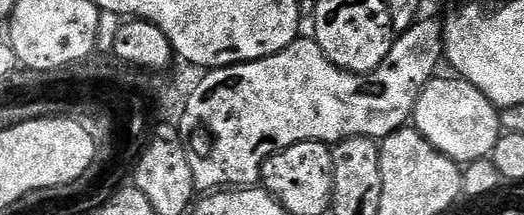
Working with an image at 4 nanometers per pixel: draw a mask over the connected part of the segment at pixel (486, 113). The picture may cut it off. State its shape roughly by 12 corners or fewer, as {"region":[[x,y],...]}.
{"region":[[436,76],[414,128],[450,161],[490,158],[500,110],[476,85]]}

